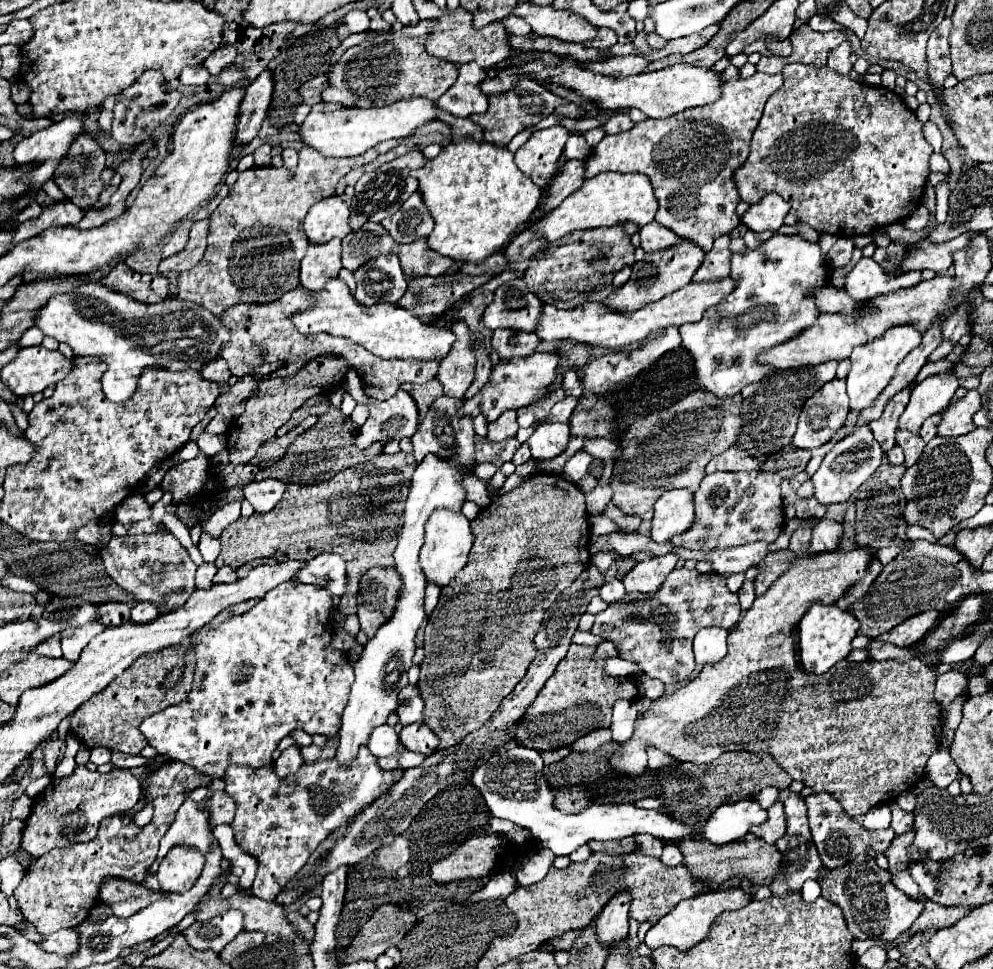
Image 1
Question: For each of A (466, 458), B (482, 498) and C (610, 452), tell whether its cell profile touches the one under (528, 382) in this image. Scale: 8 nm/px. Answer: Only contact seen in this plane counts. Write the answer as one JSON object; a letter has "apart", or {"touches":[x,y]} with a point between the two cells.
{"A":{"touches":[460,415]},"B":"apart","C":"apart"}

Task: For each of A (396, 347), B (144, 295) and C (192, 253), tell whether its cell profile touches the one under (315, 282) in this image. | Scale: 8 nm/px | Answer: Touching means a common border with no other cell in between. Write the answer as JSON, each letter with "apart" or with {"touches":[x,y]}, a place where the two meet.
{"A":{"touches":[325,284]},"B":"apart","C":"apart"}

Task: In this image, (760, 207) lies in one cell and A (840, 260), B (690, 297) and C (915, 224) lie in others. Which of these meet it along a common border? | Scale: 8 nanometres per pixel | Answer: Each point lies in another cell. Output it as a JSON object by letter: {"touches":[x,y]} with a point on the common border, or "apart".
{"A":"apart","B":"apart","C":"apart"}

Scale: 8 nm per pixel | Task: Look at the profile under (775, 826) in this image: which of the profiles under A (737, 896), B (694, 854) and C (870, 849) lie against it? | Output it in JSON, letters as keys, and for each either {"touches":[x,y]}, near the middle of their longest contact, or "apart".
{"A":"apart","B":{"touches":[761,838]},"C":"apart"}

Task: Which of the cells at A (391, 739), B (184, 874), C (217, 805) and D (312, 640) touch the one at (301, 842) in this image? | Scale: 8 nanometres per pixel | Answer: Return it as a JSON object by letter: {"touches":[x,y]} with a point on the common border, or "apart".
{"A":{"touches":[371,752]},"B":"apart","C":{"touches":[235,805]},"D":{"touches":[245,765]}}

